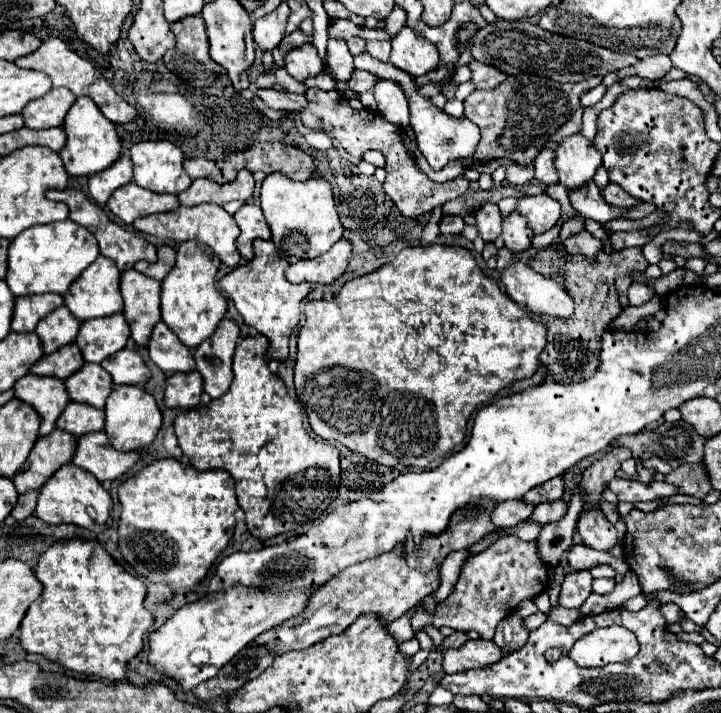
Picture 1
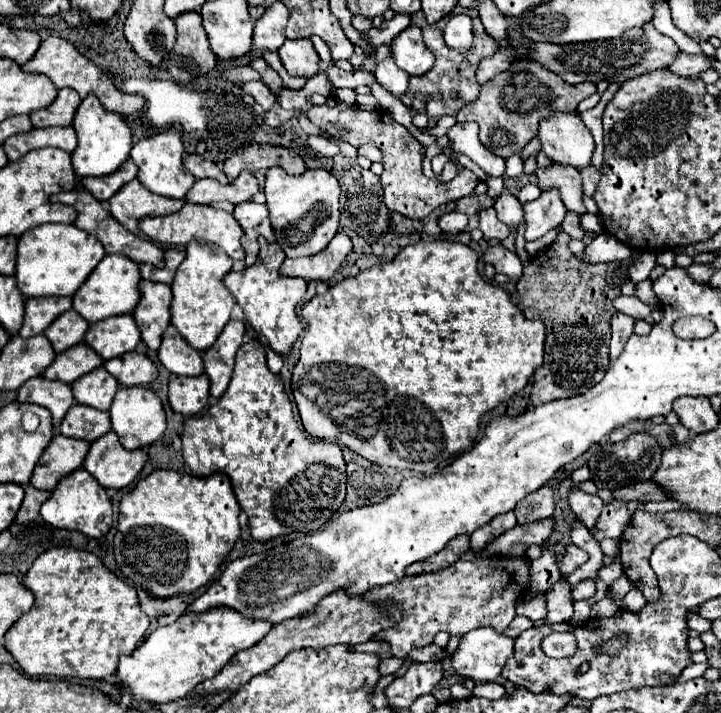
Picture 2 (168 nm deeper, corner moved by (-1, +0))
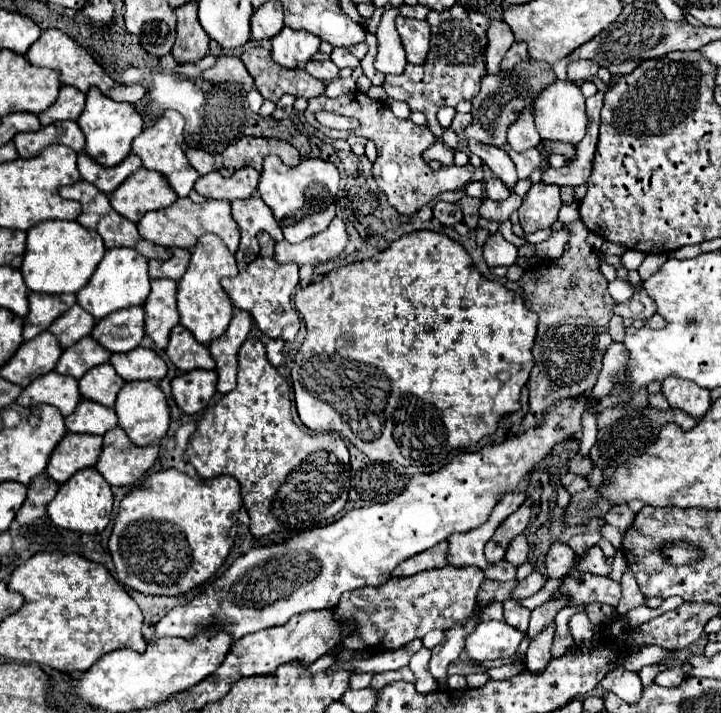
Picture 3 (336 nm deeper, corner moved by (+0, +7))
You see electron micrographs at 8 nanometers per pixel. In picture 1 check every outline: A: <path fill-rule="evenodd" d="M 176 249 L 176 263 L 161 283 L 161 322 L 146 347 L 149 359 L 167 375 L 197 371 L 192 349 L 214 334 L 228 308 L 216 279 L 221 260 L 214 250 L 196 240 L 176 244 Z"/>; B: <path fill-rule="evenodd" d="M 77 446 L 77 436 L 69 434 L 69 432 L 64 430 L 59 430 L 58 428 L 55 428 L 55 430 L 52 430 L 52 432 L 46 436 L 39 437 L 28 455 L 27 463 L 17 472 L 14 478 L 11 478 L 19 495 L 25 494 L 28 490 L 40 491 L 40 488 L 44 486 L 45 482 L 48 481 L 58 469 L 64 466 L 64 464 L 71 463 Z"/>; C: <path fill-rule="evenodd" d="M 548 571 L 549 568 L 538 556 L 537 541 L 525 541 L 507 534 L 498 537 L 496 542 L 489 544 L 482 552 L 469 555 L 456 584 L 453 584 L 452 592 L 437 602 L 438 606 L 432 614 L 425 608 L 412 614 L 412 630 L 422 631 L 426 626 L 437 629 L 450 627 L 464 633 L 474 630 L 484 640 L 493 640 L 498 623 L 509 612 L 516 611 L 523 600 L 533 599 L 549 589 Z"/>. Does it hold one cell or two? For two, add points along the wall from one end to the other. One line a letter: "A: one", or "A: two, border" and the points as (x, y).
A: two, border (161, 321), (175, 335), (191, 349)
B: one
C: one

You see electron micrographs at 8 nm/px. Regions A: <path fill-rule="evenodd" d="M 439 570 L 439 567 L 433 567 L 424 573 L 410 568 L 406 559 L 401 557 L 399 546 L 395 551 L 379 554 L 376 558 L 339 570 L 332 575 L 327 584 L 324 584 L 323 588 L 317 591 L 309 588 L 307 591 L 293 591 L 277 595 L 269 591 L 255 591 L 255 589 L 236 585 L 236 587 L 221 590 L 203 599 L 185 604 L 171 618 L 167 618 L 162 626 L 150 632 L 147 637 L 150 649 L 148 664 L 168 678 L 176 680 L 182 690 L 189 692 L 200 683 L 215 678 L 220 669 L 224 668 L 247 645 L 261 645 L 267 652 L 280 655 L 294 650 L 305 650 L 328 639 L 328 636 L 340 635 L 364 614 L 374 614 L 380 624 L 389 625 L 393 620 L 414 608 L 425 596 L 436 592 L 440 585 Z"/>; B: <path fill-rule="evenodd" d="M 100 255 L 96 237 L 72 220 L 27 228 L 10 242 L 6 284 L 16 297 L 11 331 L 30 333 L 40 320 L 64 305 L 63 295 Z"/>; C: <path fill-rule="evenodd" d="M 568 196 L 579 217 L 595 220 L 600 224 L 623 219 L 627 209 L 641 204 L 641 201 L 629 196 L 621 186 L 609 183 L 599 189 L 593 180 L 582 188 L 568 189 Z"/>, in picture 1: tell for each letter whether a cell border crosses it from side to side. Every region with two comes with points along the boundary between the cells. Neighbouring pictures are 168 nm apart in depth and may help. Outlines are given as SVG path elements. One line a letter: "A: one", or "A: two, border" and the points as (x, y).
A: two, border (312, 591), (299, 613), (277, 626), (263, 631), (252, 643)
B: two, border (62, 295), (47, 293), (16, 297)
C: two, border (600, 189), (599, 193), (609, 204), (626, 209)

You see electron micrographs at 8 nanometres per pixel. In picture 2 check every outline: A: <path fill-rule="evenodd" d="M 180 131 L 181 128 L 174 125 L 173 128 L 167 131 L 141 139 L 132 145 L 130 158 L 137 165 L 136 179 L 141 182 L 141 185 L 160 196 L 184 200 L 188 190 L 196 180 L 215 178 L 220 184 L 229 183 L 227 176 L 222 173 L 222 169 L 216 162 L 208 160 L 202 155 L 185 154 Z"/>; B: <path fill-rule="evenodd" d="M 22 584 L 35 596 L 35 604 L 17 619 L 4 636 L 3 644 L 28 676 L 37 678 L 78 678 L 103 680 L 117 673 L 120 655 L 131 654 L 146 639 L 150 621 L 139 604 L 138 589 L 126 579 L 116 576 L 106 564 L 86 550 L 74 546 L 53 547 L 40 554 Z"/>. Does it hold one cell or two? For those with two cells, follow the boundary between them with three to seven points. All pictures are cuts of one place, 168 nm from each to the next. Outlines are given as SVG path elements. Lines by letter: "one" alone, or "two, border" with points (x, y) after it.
A: two, border (185, 154), (181, 158), (182, 165), (196, 179)
B: one

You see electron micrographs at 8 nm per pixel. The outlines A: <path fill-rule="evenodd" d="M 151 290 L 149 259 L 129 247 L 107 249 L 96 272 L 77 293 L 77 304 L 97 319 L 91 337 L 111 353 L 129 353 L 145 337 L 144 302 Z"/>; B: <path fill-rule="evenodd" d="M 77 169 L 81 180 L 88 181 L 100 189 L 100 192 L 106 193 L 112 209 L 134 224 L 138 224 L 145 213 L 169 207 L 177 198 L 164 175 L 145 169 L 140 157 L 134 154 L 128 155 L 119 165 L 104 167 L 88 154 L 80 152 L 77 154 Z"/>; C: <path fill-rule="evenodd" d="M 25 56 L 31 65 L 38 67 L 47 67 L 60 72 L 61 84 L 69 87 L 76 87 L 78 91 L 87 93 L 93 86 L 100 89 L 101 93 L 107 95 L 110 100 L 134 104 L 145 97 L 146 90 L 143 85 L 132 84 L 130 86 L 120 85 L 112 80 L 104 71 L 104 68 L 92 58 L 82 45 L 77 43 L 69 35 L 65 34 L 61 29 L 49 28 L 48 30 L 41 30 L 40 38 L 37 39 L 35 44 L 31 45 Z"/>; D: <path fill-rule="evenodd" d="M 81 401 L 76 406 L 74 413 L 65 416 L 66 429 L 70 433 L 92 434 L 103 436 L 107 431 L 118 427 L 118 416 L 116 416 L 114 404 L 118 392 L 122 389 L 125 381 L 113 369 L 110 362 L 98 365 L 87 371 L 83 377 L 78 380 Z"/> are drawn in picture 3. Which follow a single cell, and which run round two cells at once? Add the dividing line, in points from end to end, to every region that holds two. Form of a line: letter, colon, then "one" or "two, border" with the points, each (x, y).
A: two, border (142, 306), (120, 308), (97, 320)
B: two, border (142, 165), (125, 179), (108, 195)
C: one
D: two, border (81, 398), (94, 400), (112, 408)

